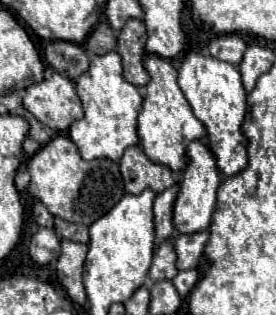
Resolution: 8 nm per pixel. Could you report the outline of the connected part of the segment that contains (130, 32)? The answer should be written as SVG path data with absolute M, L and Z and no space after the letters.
M130 19L124 25L124 29L118 33L118 51L124 59L122 61L124 77L136 87L144 87L150 79L148 71L142 65L146 39L148 39L148 33L142 19Z

